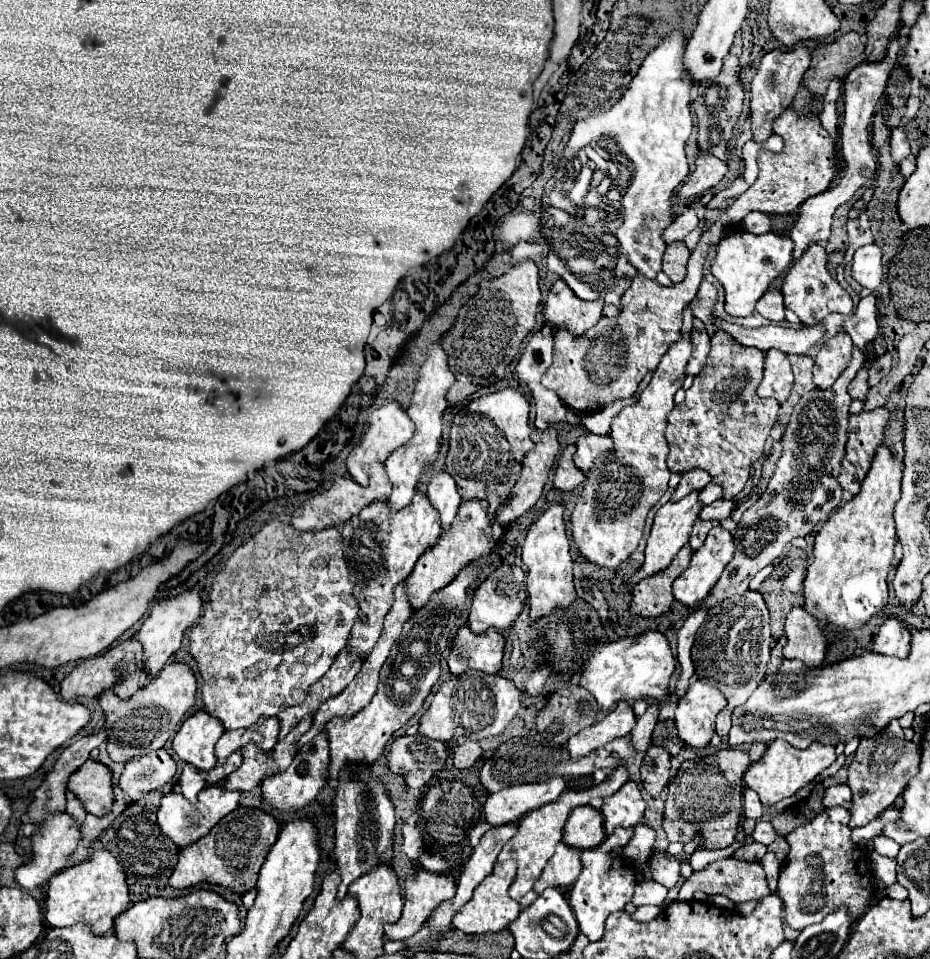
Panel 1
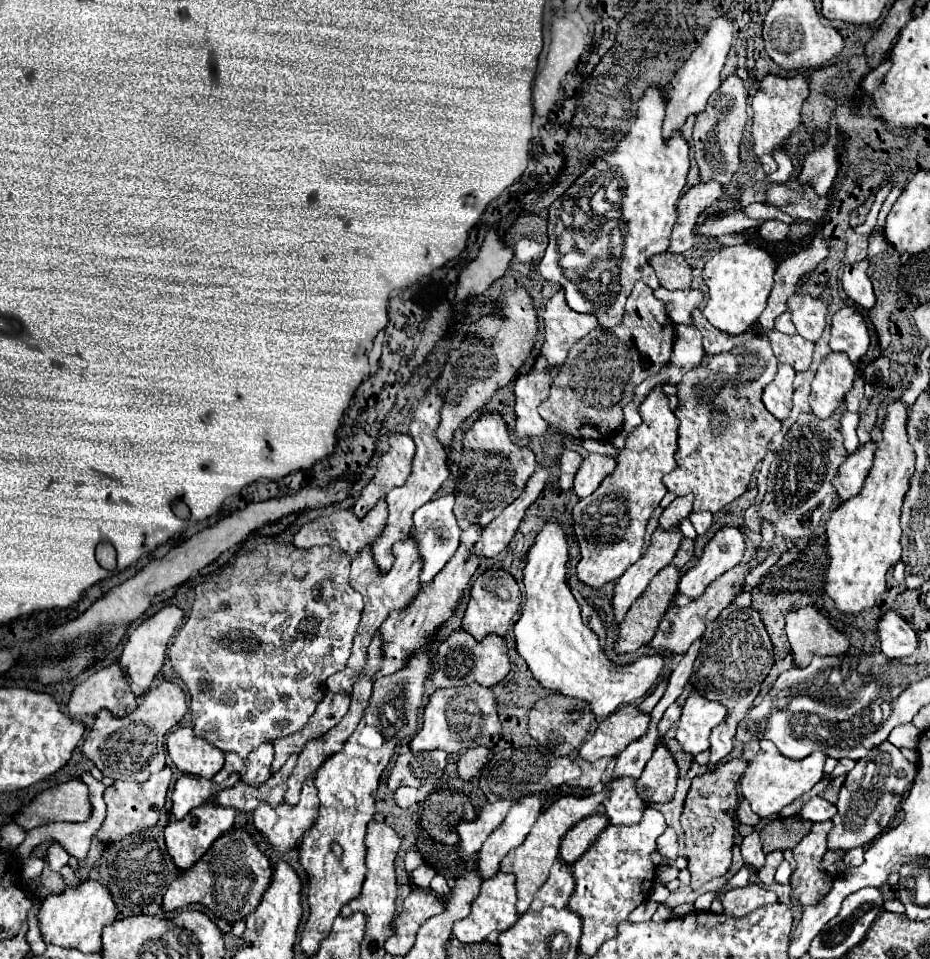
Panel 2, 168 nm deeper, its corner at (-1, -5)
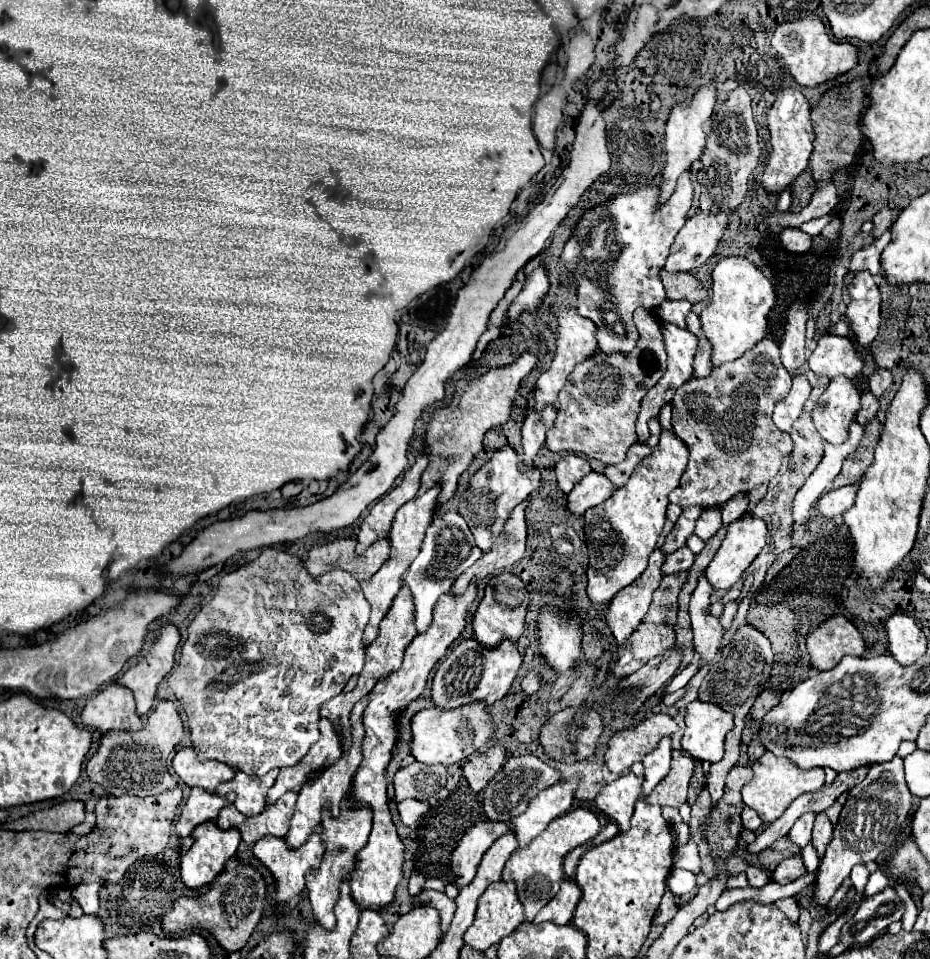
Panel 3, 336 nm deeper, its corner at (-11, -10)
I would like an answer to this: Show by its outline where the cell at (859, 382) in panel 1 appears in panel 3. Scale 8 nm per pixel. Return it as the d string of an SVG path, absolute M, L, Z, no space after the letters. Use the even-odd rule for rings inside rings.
M864 392L862 394L862 406L856 414L856 422L866 426L876 416L876 412L878 412L878 398L872 392Z

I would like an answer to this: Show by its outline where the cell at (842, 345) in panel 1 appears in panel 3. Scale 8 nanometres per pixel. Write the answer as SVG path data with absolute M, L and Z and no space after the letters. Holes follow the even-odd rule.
M838 376L838 380L832 380L818 398L818 404L812 410L812 420L826 442L844 444L858 408L860 390L844 376Z

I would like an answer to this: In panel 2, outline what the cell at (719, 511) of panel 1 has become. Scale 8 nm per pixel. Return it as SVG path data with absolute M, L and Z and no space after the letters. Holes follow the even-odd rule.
M710 511L692 513L692 515L690 515L690 521L694 523L694 527L696 527L696 533L698 533L698 535L704 535L704 533L708 531L708 527L712 525L712 513L710 513Z

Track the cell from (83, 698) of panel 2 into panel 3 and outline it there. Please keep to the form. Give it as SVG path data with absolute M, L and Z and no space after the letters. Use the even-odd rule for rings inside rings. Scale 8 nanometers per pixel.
M108 684L98 696L86 702L82 722L84 726L94 726L102 734L110 730L136 732L142 728L142 718L134 712L134 696L118 684Z

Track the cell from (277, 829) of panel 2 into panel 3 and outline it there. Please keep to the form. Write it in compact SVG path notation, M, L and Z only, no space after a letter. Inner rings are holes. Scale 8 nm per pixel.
M314 832L314 836L310 836L310 840L298 848L298 850L290 850L286 848L286 842L284 840L278 840L278 838L272 838L272 836L266 836L262 838L258 844L254 844L252 848L252 854L256 860L260 860L272 874L272 878L276 880L276 902L280 906L284 906L283 912L289 913L294 910L300 900L302 900L302 892L306 888L306 874L314 868L318 868L318 864L322 862L322 854L324 854L324 844L320 840L320 834Z

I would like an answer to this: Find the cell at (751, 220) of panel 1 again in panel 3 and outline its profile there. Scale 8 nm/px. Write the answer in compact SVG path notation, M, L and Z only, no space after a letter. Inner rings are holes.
M784 228L780 232L780 242L788 252L794 254L806 254L812 248L812 238L800 228Z

